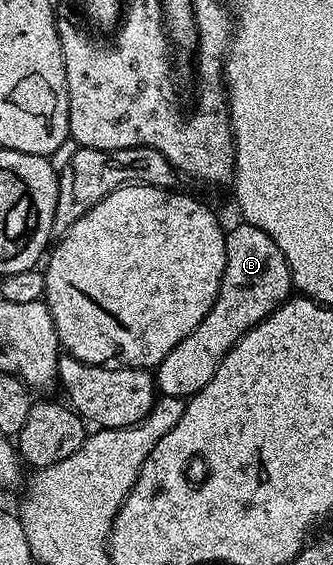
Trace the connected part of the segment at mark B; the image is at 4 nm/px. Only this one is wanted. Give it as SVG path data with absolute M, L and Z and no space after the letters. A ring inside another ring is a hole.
M237 223L225 234L225 270L221 280L221 292L215 299L213 309L207 311L203 323L160 361L155 367L155 384L166 397L191 398L215 375L219 363L235 347L235 343L251 327L271 315L291 296L289 264L275 247L275 239L259 227Z

